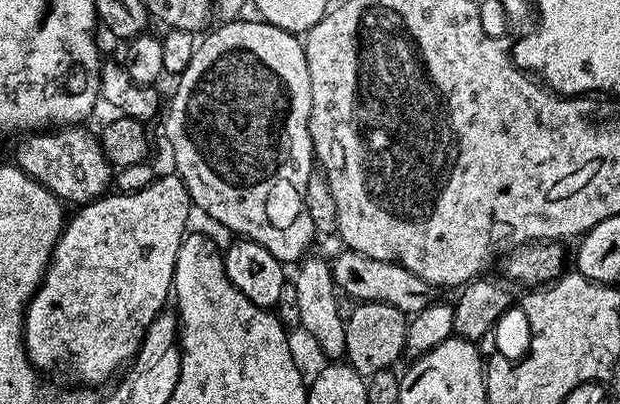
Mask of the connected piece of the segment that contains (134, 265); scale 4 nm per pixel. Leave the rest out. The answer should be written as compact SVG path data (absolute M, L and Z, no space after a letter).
M168 171L164 177L157 178L152 185L147 185L144 189L137 190L136 193L114 193L98 197L95 201L86 202L80 208L83 210L72 221L70 218L64 224L63 234L60 235L55 250L51 252L51 261L47 265L47 274L43 276L43 282L39 284L39 290L27 302L27 311L23 318L23 345L27 349L27 357L32 365L44 374L64 373L65 376L72 377L75 380L72 382L82 383L87 387L96 387L95 385L101 384L102 381L109 380L111 373L117 372L119 368L122 370L124 366L135 360L135 355L141 347L147 328L153 323L153 319L157 319L159 313L164 312L166 305L163 304L169 301L172 296L177 255L183 238L189 232L187 220L190 219L191 213L193 214L189 191L185 187L183 180L180 179L179 174L174 171Z

